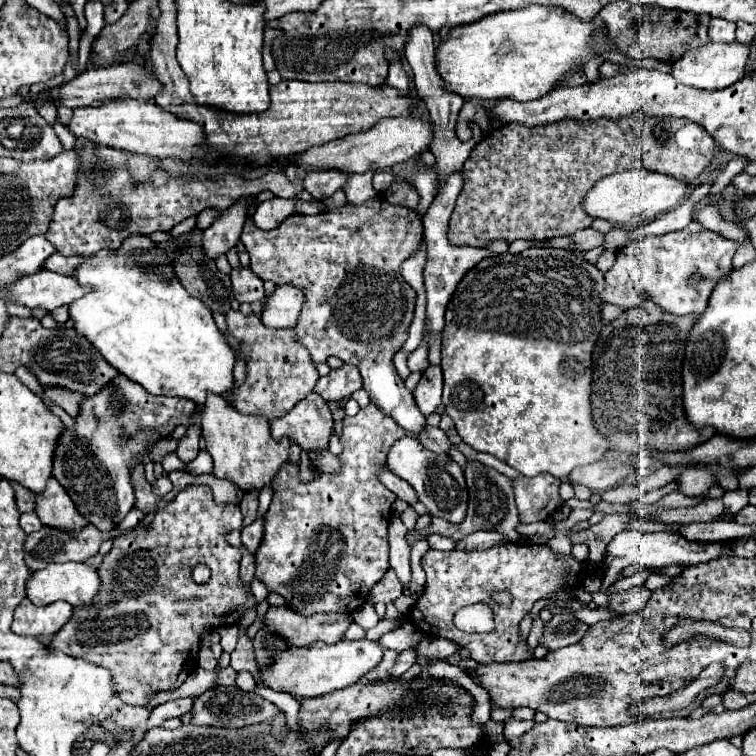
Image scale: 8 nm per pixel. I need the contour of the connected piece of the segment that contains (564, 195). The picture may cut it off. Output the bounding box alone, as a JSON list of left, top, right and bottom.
[449,113,643,247]

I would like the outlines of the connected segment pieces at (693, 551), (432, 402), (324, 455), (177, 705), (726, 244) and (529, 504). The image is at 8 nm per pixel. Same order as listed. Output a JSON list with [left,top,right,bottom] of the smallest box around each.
[[601,529,721,592],[413,367,443,415],[311,451,339,473],[149,697,193,729],[601,221,737,315],[511,473,563,523]]

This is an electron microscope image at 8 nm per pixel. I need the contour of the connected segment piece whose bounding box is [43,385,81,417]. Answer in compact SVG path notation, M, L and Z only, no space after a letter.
M61 385L45 387L43 393L45 393L45 397L49 397L51 401L55 401L59 407L63 407L71 417L77 415L77 411L79 411L79 405L77 405L77 403L81 401L79 393L67 389L67 387L61 387Z

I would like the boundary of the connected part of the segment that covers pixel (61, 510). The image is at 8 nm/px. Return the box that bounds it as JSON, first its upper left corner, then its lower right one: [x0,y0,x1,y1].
[35,477,87,531]

